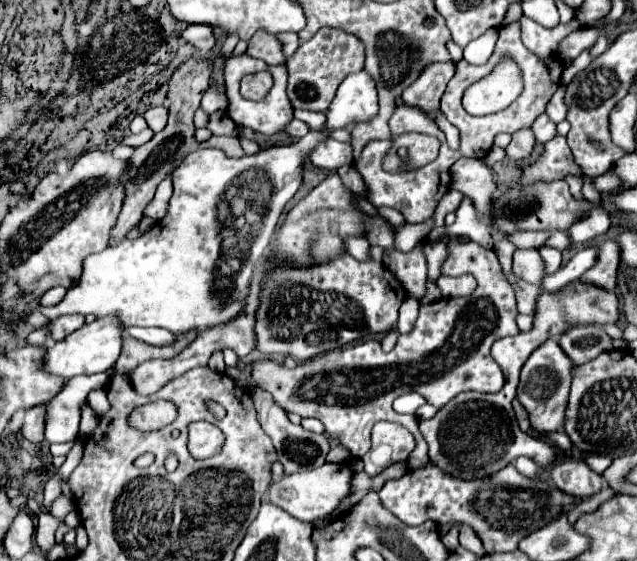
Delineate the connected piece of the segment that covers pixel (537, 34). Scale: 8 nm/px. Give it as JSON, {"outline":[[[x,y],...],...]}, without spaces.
{"outline":[[[520,17],[520,33],[522,33],[522,43],[538,53],[540,57],[548,57],[548,55],[556,55],[558,43],[560,39],[564,39],[566,35],[570,35],[574,29],[580,29],[578,21],[570,21],[570,23],[560,23],[554,29],[546,29],[534,21],[530,21],[528,17]]]}

